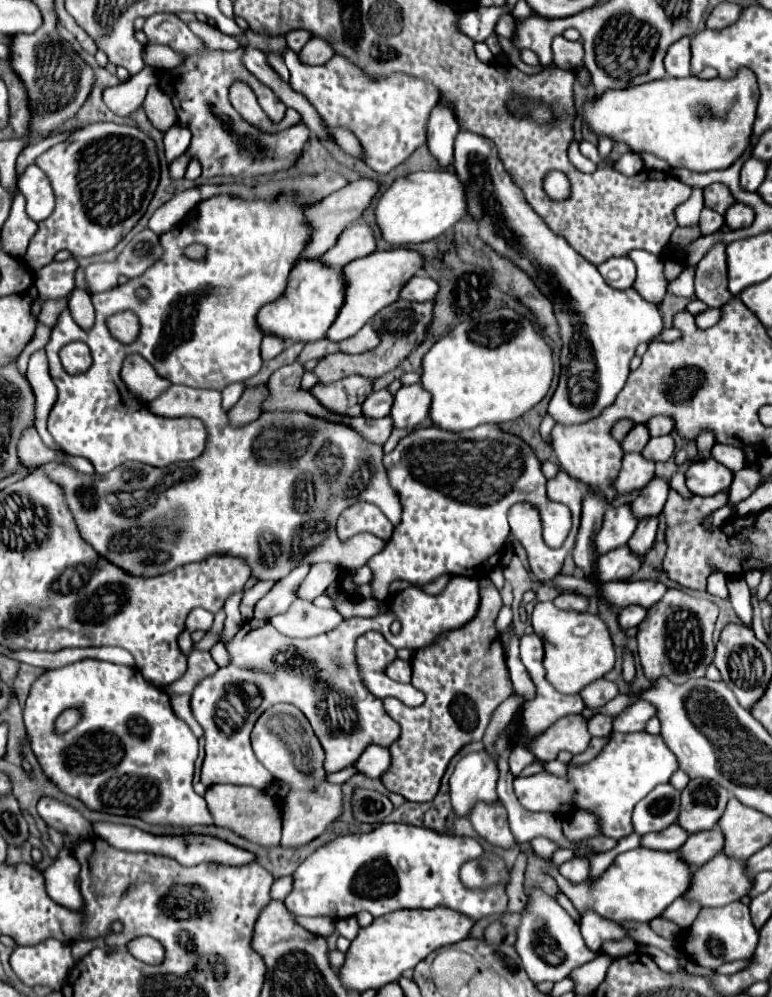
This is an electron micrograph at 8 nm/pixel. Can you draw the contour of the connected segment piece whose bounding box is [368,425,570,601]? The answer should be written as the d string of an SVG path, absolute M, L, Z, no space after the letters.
M480 425L476 429L470 429L470 431L444 431L440 427L422 427L418 431L414 431L414 435L408 435L406 439L402 439L398 443L398 447L390 453L390 455L384 455L384 463L386 463L386 469L390 473L390 485L400 493L402 497L402 521L400 525L394 529L394 535L390 537L390 541L386 543L384 551L374 555L374 559L370 559L368 567L374 571L374 581L372 581L372 589L376 593L376 601L384 601L388 597L388 585L394 581L394 579L404 579L404 581L410 581L410 583L418 583L418 585L424 585L424 583L430 583L434 581L436 577L440 575L464 575L468 573L468 577L474 577L474 579L482 579L482 577L488 577L492 573L494 567L500 565L500 559L502 559L502 551L504 551L504 545L510 537L510 527L508 527L508 521L506 521L506 513L508 509L514 505L514 503L530 503L532 507L538 509L540 513L540 519L542 519L542 535L544 535L544 541L548 547L554 547L558 549L568 531L570 531L570 509L562 503L554 503L548 499L546 495L546 477L542 475L542 469L540 469L540 461L538 457L534 455L532 447L528 443L524 443L520 437L508 433L508 431L502 431L498 425Z

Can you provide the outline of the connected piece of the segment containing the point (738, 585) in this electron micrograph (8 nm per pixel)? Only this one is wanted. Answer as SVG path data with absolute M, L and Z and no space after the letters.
M742 577L738 579L728 579L728 589L730 589L730 603L742 623L746 627L752 627L752 603L750 603L750 589Z

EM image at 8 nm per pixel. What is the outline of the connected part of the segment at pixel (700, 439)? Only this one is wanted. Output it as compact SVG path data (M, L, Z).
M702 429L700 431L700 435L696 437L696 443L698 443L698 451L700 451L700 457L706 457L706 455L710 455L710 449L712 449L712 445L716 443L716 437L714 437L714 433L708 429Z

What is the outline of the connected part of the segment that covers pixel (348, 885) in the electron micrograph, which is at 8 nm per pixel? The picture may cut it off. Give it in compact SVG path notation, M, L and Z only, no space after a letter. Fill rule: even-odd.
M384 823L370 833L344 835L314 851L294 871L294 887L284 903L294 915L330 917L334 921L352 917L360 911L382 917L398 909L432 909L436 905L450 905L450 909L462 911L474 919L504 913L508 905L504 885L472 891L460 881L460 867L480 855L484 855L484 851L474 839L454 839L454 835L438 835L436 831L414 825ZM360 869L362 875L368 875L370 891L380 891L376 895L378 899L366 899L352 891L352 883Z

